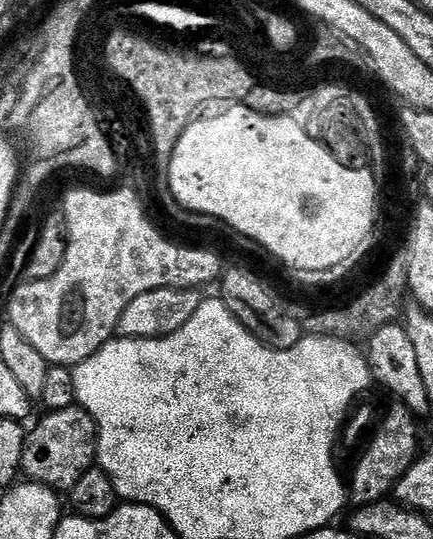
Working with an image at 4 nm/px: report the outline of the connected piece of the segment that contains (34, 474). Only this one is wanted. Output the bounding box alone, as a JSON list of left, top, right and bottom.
[21,405,97,493]

